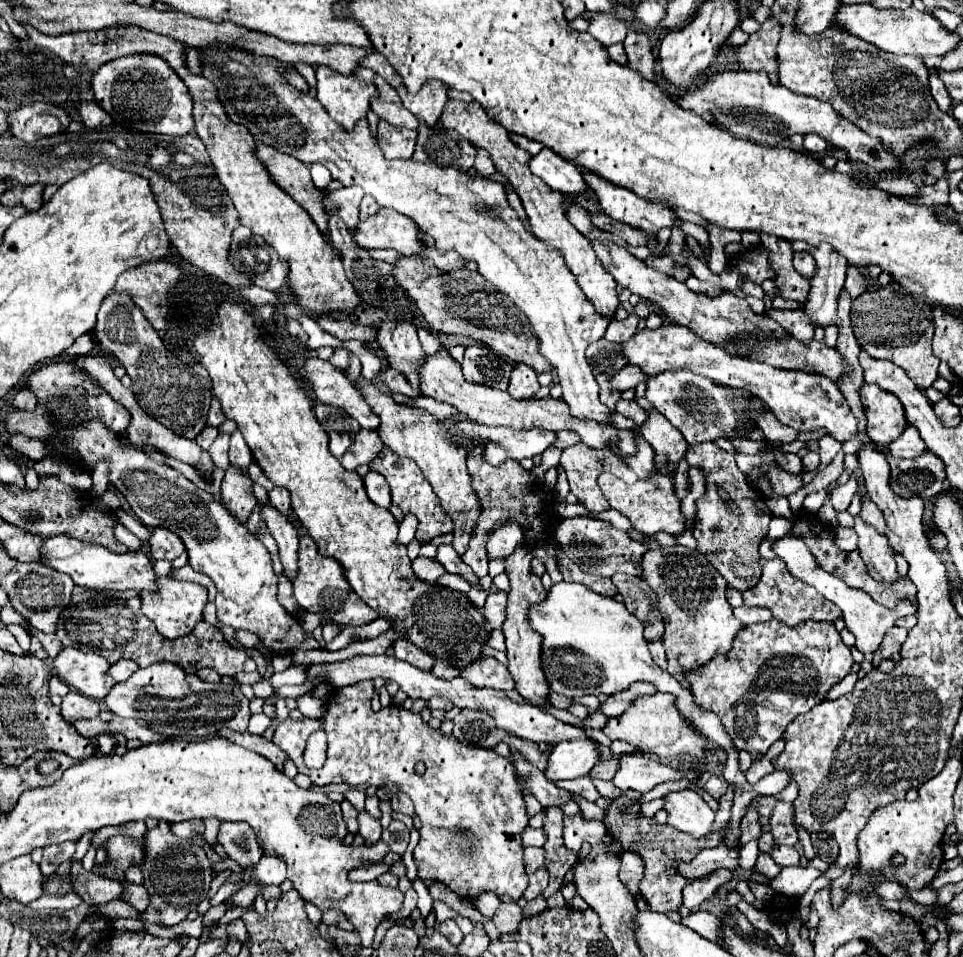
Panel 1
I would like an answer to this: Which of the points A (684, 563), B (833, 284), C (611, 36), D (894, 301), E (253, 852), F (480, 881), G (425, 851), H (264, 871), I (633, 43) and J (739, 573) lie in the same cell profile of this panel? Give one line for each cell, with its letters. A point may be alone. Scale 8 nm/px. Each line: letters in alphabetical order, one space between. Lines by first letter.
A
B
C
D
E
F G
H
I
J

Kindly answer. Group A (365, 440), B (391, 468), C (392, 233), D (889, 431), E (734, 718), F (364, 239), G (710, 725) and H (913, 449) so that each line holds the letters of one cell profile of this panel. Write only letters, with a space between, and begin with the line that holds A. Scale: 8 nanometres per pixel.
A
B
C F
D
E
G
H

